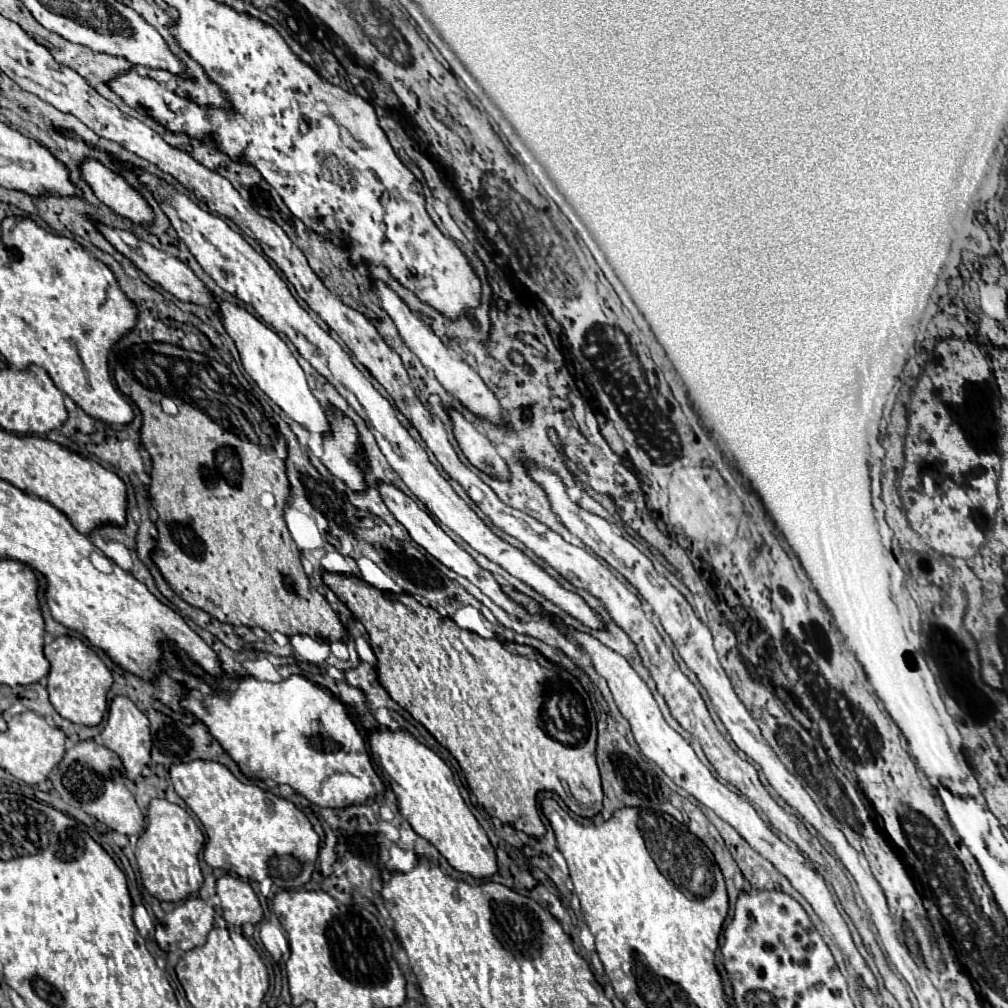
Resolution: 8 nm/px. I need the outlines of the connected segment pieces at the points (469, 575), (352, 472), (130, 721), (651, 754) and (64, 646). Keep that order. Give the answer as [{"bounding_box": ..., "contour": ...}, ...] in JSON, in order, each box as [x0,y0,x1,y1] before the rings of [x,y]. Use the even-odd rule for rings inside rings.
[{"bounding_box":[377,482,527,620],"contour":[[[377,482],[377,490],[379,490],[383,502],[387,504],[389,512],[395,516],[395,520],[405,526],[405,530],[409,532],[409,536],[411,536],[421,548],[425,548],[433,558],[437,558],[437,560],[443,562],[447,568],[451,568],[453,572],[465,576],[469,582],[473,582],[477,588],[481,588],[481,592],[487,594],[487,596],[489,596],[497,606],[501,606],[505,612],[515,614],[519,620],[527,620],[527,614],[519,614],[519,610],[515,610],[515,606],[511,606],[511,602],[507,602],[507,598],[503,598],[503,592],[499,590],[499,582],[495,580],[495,576],[493,576],[491,572],[479,568],[477,562],[475,562],[461,546],[457,546],[457,544],[441,530],[441,526],[435,524],[433,518],[431,518],[425,510],[421,510],[407,494],[403,494],[399,488],[395,488],[393,484],[387,484],[387,482]]]},{"bounding_box":[323,418,363,490],"contour":[[[349,418],[335,420],[331,424],[331,432],[323,438],[323,464],[329,468],[329,472],[343,480],[351,490],[363,490],[363,472],[353,462],[353,456],[361,452],[359,438],[353,422]]]},{"bounding_box":[101,696,151,780],"contour":[[[115,696],[113,698],[113,702],[109,706],[109,718],[107,718],[107,724],[101,732],[101,738],[103,738],[103,744],[123,760],[123,766],[127,770],[129,780],[137,778],[141,774],[143,766],[147,766],[151,760],[151,756],[149,756],[151,754],[149,720],[127,696]]]},{"bounding_box":[501,582,879,994],"contour":[[[501,582],[501,590],[503,590],[515,604],[519,604],[521,608],[525,608],[531,616],[537,616],[537,618],[551,618],[551,624],[553,624],[555,628],[563,630],[565,636],[567,636],[571,642],[575,642],[575,644],[583,650],[583,654],[587,654],[587,656],[591,658],[595,672],[607,680],[609,690],[611,690],[611,694],[613,694],[613,700],[615,700],[617,708],[619,708],[619,712],[627,718],[627,722],[629,722],[629,726],[631,726],[631,732],[633,732],[633,736],[635,736],[635,742],[637,742],[637,746],[641,748],[641,752],[643,752],[651,762],[655,762],[655,764],[657,764],[657,766],[659,766],[659,768],[661,768],[677,786],[681,786],[681,788],[687,790],[693,798],[697,798],[697,802],[701,802],[703,806],[711,808],[719,818],[723,818],[725,822],[729,822],[729,824],[731,824],[747,842],[749,842],[749,846],[751,846],[753,850],[757,850],[757,852],[759,852],[763,858],[767,858],[783,876],[787,876],[787,880],[793,884],[793,888],[799,890],[799,892],[805,896],[805,900],[813,906],[815,914],[823,920],[823,924],[827,926],[827,930],[833,934],[837,946],[839,946],[839,948],[843,950],[843,954],[847,956],[849,966],[853,968],[853,972],[859,974],[859,976],[863,978],[865,986],[869,986],[875,994],[879,994],[879,992],[877,992],[875,976],[871,974],[871,970],[865,966],[865,960],[863,960],[861,954],[857,952],[857,948],[855,948],[855,944],[853,944],[853,940],[851,940],[849,928],[847,928],[847,924],[843,922],[841,914],[837,912],[835,902],[833,902],[833,896],[829,894],[829,890],[827,890],[827,886],[825,886],[825,882],[823,882],[823,876],[821,876],[815,868],[811,868],[811,862],[805,860],[801,852],[793,852],[785,842],[781,842],[781,840],[769,830],[769,826],[759,818],[759,814],[755,812],[755,808],[753,808],[743,796],[739,796],[737,792],[733,792],[733,790],[729,790],[727,786],[719,784],[719,780],[709,772],[709,768],[697,758],[697,754],[693,752],[693,748],[691,748],[691,746],[689,746],[689,744],[687,744],[687,742],[685,742],[685,740],[683,740],[683,738],[681,738],[681,736],[663,720],[663,716],[661,716],[661,712],[659,712],[659,706],[657,706],[657,702],[653,700],[653,696],[651,696],[647,684],[645,684],[645,682],[639,678],[639,674],[629,666],[629,662],[627,662],[621,654],[617,654],[617,652],[613,652],[611,648],[603,646],[603,644],[601,644],[597,638],[593,638],[591,634],[585,634],[585,632],[581,632],[581,630],[575,630],[575,628],[567,626],[559,616],[549,614],[537,600],[529,598],[527,594],[519,592],[517,588],[513,588],[513,586]]]},{"bounding_box":[45,636,113,726],"contour":[[[59,636],[53,642],[49,642],[45,646],[45,656],[51,662],[47,690],[55,710],[63,718],[75,724],[83,724],[83,726],[101,724],[107,712],[107,692],[113,684],[113,676],[103,664],[103,660],[79,638],[69,638],[69,636]]]}]

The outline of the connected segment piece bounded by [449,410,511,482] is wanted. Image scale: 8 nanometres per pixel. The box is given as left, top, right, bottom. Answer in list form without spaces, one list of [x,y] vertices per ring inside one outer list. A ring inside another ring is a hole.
[[[449,410],[449,416],[453,420],[453,432],[455,432],[455,438],[463,450],[463,454],[467,456],[467,460],[479,468],[481,472],[489,474],[491,478],[495,480],[509,480],[511,478],[511,472],[509,472],[509,466],[505,464],[505,460],[497,454],[497,448],[489,442],[487,436],[479,434],[475,430],[473,424],[469,424],[459,412],[455,410]]]

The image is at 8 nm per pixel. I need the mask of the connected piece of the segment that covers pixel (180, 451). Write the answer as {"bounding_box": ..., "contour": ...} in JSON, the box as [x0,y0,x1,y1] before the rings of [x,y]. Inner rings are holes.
{"bounding_box":[115,344,347,642],"contour":[[[137,344],[131,346],[129,352],[143,352],[143,354],[129,354],[129,362],[127,358],[121,358],[115,366],[115,382],[119,386],[119,390],[129,396],[141,410],[143,414],[143,428],[141,428],[141,440],[145,450],[151,454],[153,460],[153,468],[151,468],[151,496],[153,496],[153,504],[159,512],[159,520],[157,520],[157,530],[159,530],[159,538],[157,538],[157,546],[153,550],[153,562],[157,564],[157,568],[161,570],[163,578],[169,582],[169,586],[173,588],[175,594],[179,594],[187,604],[197,606],[201,610],[205,610],[207,614],[211,614],[213,618],[217,618],[219,622],[231,624],[231,626],[247,626],[247,628],[263,628],[267,634],[271,632],[281,632],[285,636],[295,636],[295,634],[305,634],[311,636],[317,642],[335,642],[335,640],[343,640],[347,636],[347,628],[343,626],[343,622],[339,620],[339,616],[331,610],[329,602],[311,586],[307,574],[303,572],[301,566],[301,552],[297,548],[297,544],[293,542],[283,512],[287,506],[287,498],[289,498],[289,478],[285,472],[285,460],[287,460],[287,442],[283,438],[283,434],[277,430],[277,426],[265,416],[263,406],[259,404],[259,400],[247,392],[239,380],[233,376],[233,372],[217,362],[211,360],[203,354],[197,352],[187,352],[183,348],[171,346],[171,344]],[[169,396],[177,406],[179,406],[179,414],[177,416],[169,416],[161,410],[161,398]],[[263,492],[271,492],[275,496],[275,506],[273,508],[263,508],[259,504],[259,498]]]}

